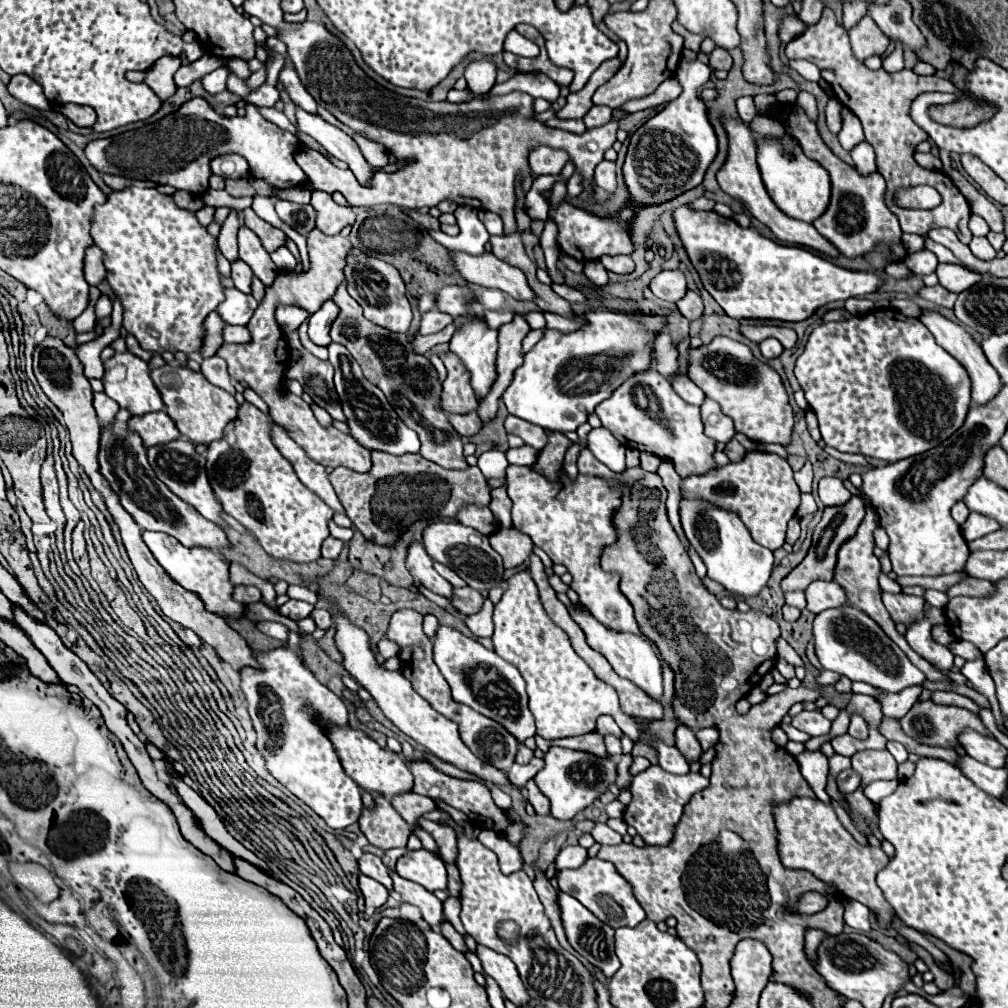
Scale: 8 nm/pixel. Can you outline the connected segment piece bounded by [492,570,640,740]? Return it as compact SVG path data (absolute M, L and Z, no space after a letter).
M528 570L508 578L508 588L494 606L494 650L506 662L514 664L526 680L528 706L536 720L536 732L546 740L582 736L596 728L596 718L602 714L614 716L616 724L632 740L640 736L640 722L626 716L618 706L618 694L612 686L596 678L592 668L576 654L568 634L556 626L538 598L538 588Z

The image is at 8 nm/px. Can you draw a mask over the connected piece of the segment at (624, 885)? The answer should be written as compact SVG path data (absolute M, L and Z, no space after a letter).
M590 858L580 868L560 870L558 886L560 886L560 890L574 896L582 906L586 906L594 916L598 916L604 924L610 924L612 928L636 926L646 918L642 906L638 904L638 900L632 892L632 886L618 874L614 864L610 864L610 862L600 862L598 858Z

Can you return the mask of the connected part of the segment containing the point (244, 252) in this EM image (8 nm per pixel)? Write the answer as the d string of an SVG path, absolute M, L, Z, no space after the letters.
M246 226L238 230L238 254L266 286L274 280L278 268L270 260L270 254L262 248L258 236Z

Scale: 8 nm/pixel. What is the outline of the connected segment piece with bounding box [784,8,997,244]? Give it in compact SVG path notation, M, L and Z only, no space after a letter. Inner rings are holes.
M830 8L822 10L822 16L816 24L808 26L808 30L794 38L792 42L786 44L784 54L788 60L810 60L814 62L820 72L822 78L834 88L836 98L848 108L852 110L862 126L864 126L864 136L866 140L874 146L876 150L876 168L878 172L886 178L888 190L886 190L886 200L888 200L888 208L892 208L892 213L898 216L902 232L914 232L914 234L928 234L932 228L950 228L956 232L956 236L968 244L972 240L972 232L968 230L968 218L970 218L970 208L966 198L960 194L960 190L954 186L954 182L950 180L948 174L938 172L938 170L926 170L922 168L916 160L914 160L914 150L922 140L928 140L928 134L910 118L910 102L914 96L918 96L920 92L949 92L956 95L956 100L952 104L942 104L942 106L930 106L928 114L932 116L932 120L944 124L944 126L952 126L952 128L974 128L980 122L988 122L995 114L997 108L988 102L978 102L966 94L963 94L960 88L956 88L950 80L938 78L938 76L920 76L912 70L902 70L896 74L888 74L886 70L868 70L864 64L860 64L850 50L850 42L848 42L848 32L836 22L834 12ZM920 184L928 184L934 186L940 196L942 196L942 204L938 208L932 208L928 211L919 211L913 209L904 209L896 205L894 202L894 194L902 188L910 188L910 186L920 186Z

